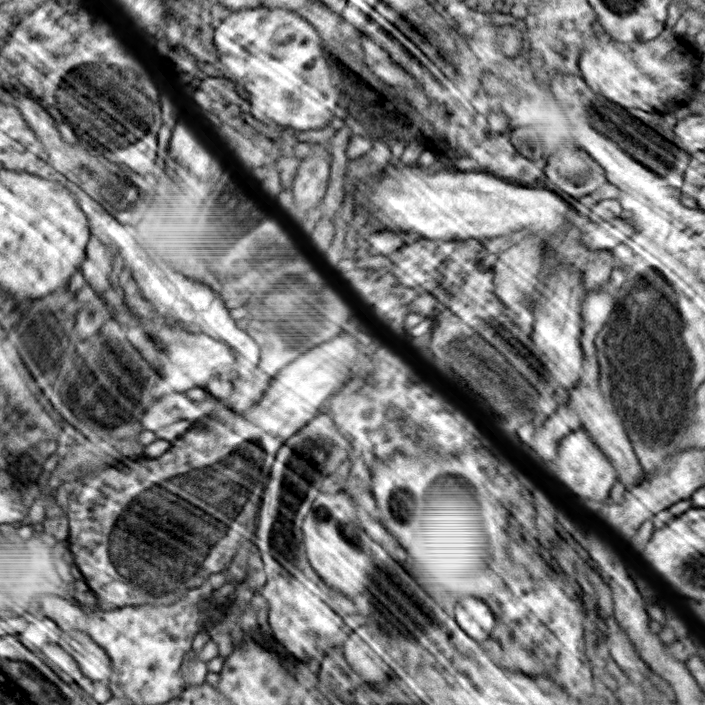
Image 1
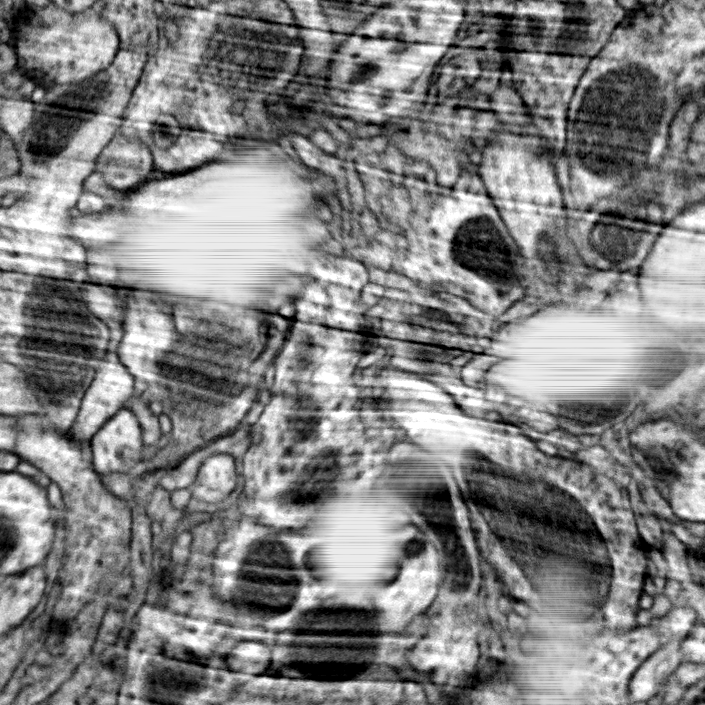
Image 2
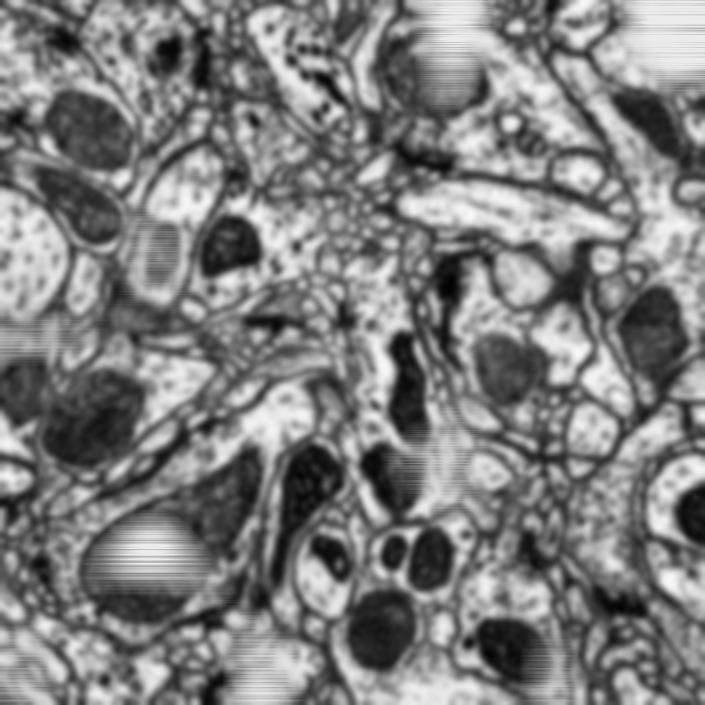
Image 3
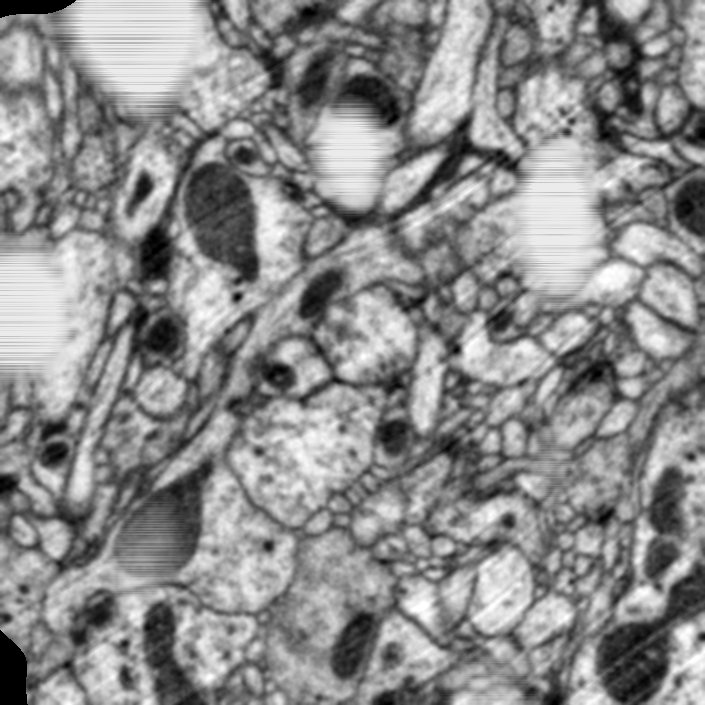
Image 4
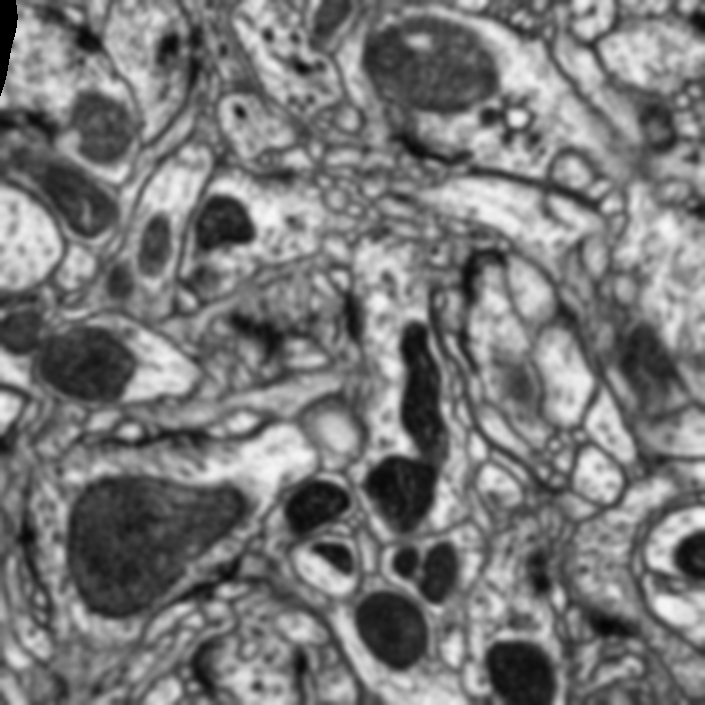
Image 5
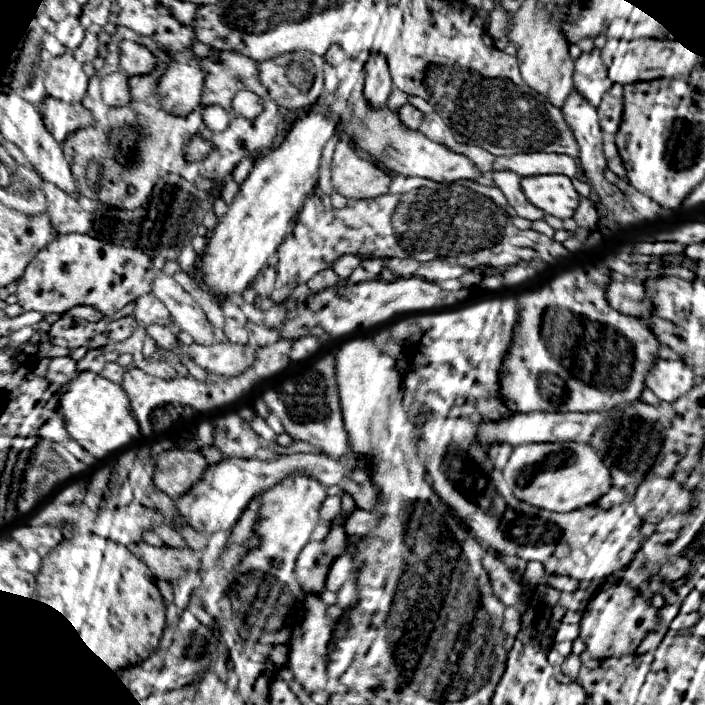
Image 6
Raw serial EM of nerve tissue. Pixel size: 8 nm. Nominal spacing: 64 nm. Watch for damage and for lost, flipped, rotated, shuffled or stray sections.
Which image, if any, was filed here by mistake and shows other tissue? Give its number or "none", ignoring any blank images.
4

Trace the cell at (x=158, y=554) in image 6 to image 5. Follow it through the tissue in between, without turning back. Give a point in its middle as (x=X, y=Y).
(x=76, y=270)

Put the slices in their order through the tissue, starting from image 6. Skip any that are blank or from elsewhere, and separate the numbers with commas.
6, 1, 2, 3, 5

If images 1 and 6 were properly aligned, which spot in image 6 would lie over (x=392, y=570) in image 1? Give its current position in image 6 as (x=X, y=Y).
(x=606, y=436)

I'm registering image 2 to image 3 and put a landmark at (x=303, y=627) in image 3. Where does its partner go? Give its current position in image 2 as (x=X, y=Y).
(x=437, y=619)

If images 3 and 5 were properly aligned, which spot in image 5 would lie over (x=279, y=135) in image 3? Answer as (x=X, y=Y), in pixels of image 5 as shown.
(x=264, y=122)

